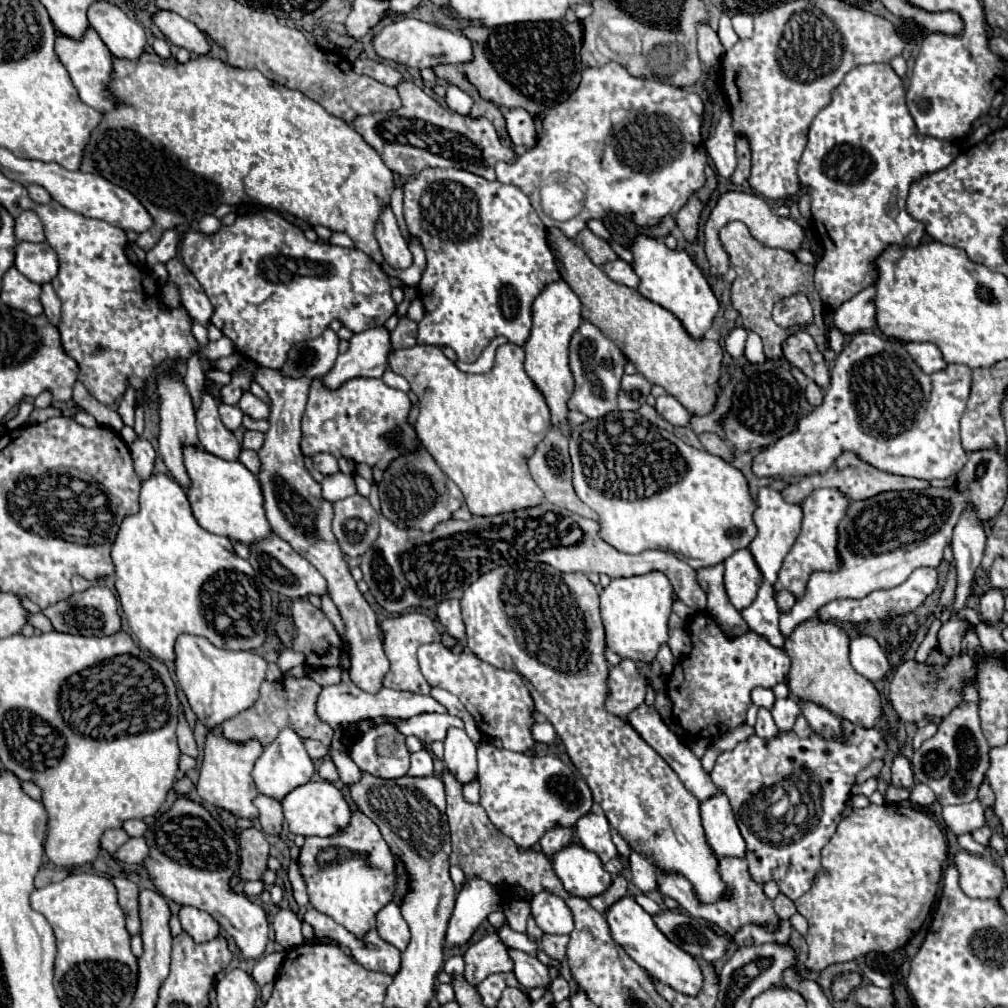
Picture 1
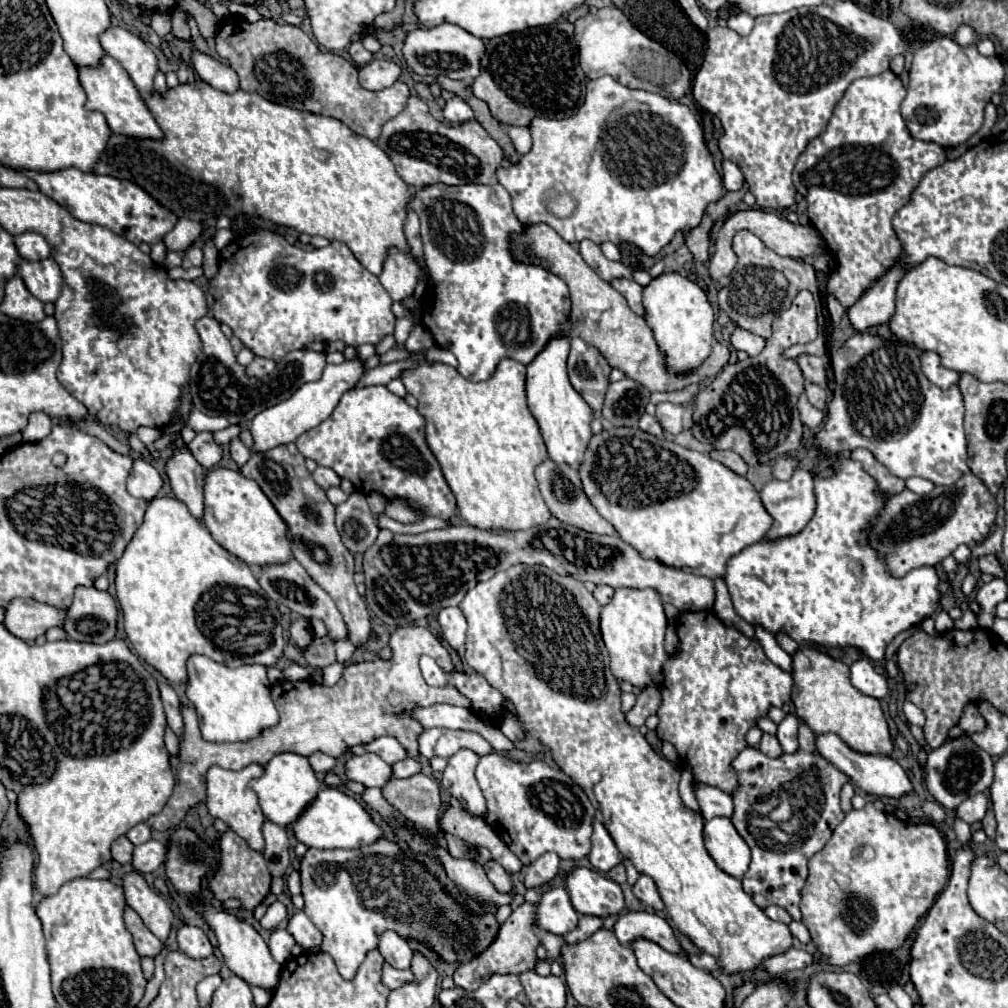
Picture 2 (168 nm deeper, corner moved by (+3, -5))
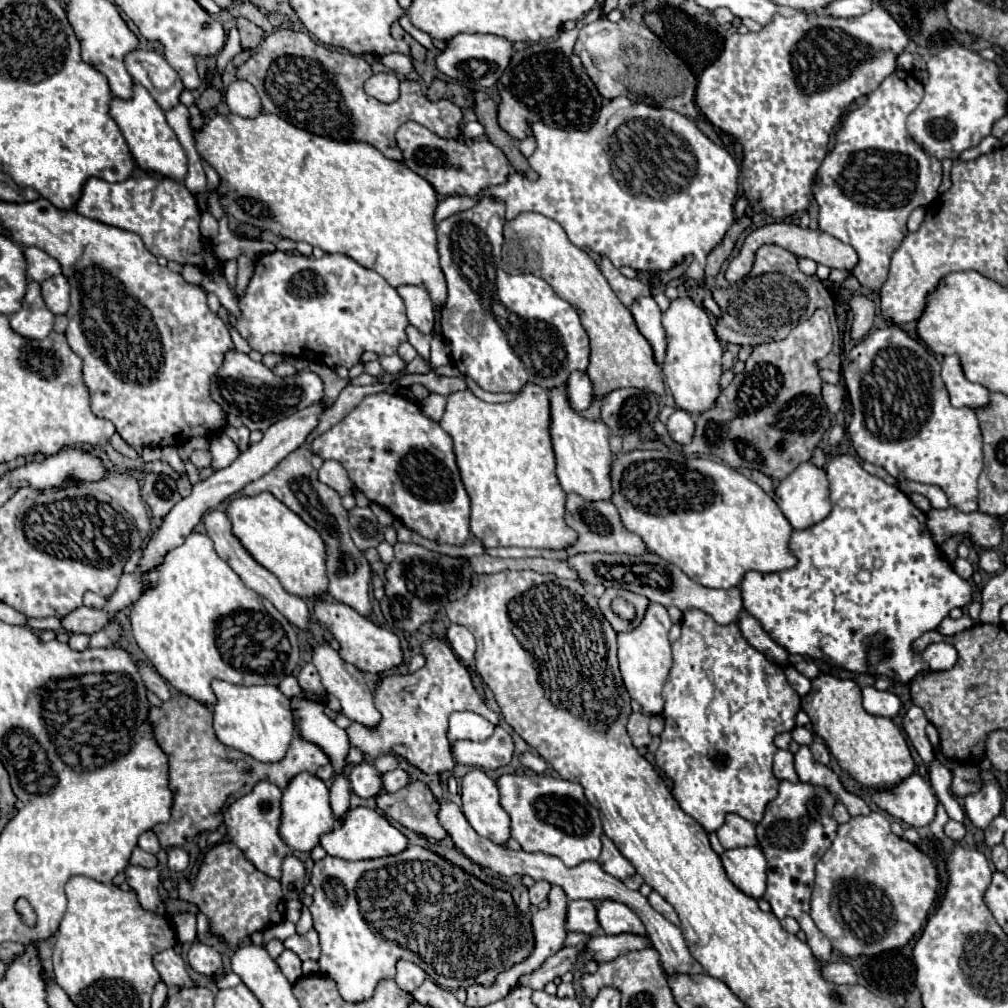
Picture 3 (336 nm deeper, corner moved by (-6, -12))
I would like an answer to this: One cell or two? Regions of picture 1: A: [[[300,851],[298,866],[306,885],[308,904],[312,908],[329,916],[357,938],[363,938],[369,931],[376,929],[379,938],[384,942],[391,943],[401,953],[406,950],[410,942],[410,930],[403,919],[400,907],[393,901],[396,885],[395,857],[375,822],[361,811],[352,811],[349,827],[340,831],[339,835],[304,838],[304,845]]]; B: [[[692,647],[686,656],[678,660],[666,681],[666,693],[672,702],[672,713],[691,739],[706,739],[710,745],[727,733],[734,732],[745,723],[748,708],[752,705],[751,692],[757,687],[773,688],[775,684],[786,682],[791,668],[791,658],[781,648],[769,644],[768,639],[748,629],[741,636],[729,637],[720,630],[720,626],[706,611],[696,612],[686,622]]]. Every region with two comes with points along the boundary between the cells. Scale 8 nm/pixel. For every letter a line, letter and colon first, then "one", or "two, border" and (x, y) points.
A: two, border (392, 901), (375, 916), (376, 928)
B: one

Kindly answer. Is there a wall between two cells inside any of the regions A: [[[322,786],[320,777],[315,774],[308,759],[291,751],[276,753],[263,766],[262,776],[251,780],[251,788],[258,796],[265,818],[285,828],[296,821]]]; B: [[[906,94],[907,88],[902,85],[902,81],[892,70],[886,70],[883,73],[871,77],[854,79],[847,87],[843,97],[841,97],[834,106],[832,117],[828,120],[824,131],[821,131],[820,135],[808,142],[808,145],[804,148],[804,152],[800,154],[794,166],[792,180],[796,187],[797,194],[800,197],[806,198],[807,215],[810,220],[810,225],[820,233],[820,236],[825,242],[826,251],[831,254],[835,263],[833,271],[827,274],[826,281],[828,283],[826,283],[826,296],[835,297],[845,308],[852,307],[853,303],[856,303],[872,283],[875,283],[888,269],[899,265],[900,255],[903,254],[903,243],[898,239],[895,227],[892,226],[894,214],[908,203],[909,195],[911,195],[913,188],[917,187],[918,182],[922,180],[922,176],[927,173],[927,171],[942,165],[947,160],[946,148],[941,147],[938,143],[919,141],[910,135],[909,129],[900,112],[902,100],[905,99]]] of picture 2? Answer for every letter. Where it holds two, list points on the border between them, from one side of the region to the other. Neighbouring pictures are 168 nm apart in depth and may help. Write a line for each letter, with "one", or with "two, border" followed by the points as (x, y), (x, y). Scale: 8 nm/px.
A: one
B: one

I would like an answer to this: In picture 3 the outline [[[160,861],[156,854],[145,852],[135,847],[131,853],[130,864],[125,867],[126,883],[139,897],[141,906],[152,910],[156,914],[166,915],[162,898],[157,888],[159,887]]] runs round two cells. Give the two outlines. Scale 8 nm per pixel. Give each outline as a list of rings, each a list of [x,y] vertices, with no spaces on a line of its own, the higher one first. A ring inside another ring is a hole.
[[[137,846],[133,850],[133,853],[131,853],[130,864],[136,864],[152,869],[159,867],[160,861],[157,859],[156,854],[145,852],[145,850],[142,850],[139,846]]]
[[[128,864],[125,867],[126,883],[139,897],[141,906],[146,910],[152,910],[156,914],[166,915],[162,898],[157,888],[159,887],[161,868],[145,868],[136,864]]]

